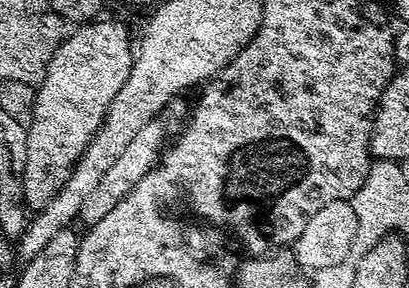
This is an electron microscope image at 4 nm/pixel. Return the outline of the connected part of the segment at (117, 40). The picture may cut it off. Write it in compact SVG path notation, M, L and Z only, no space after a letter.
M105 19L87 22L71 35L69 32L56 53L52 53L46 74L37 84L34 108L26 127L28 165L24 165L24 197L31 212L43 211L56 193L60 193L64 181L68 181L92 137L106 120L112 97L116 97L116 93L124 89L124 81L128 81L135 57L130 31L122 23Z

